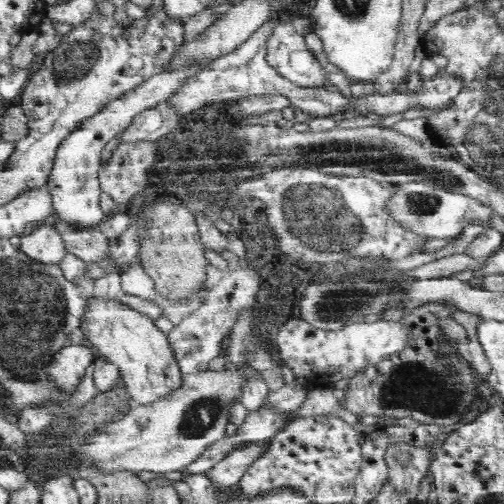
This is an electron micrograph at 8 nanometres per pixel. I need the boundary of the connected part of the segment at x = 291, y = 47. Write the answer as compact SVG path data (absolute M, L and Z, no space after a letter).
M278 21L278 24L272 30L272 34L268 36L266 60L272 68L278 71L280 76L291 80L302 88L322 88L327 80L326 71L324 71L324 68L321 67L314 55L310 53L310 49L305 43L305 37L288 21Z

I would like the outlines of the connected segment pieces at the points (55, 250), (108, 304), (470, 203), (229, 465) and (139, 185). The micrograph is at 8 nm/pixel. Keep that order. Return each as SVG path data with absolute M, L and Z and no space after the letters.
M41 224L27 236L21 235L21 251L38 262L61 262L67 255L66 245L58 227Z
M92 299L90 306L86 309L86 316L82 320L83 328L81 333L88 339L88 344L92 345L99 357L118 366L120 375L124 379L126 389L130 394L133 404L147 405L154 401L168 397L172 392L182 387L184 373L179 367L178 360L172 351L170 340L160 329L156 327L154 321L142 312L132 310L128 306L121 304L118 299Z
M409 182L392 197L387 204L395 220L401 220L407 228L430 238L451 238L463 232L466 226L479 224L486 228L496 211L475 198L448 192L420 182Z
M247 442L230 452L225 458L214 467L205 472L205 475L216 484L221 492L230 489L240 482L250 467L268 448L268 442Z
M121 140L120 145L105 166L98 166L98 182L100 189L112 196L115 206L128 204L138 192L143 192L150 180L150 168L156 164L156 148L154 140Z

